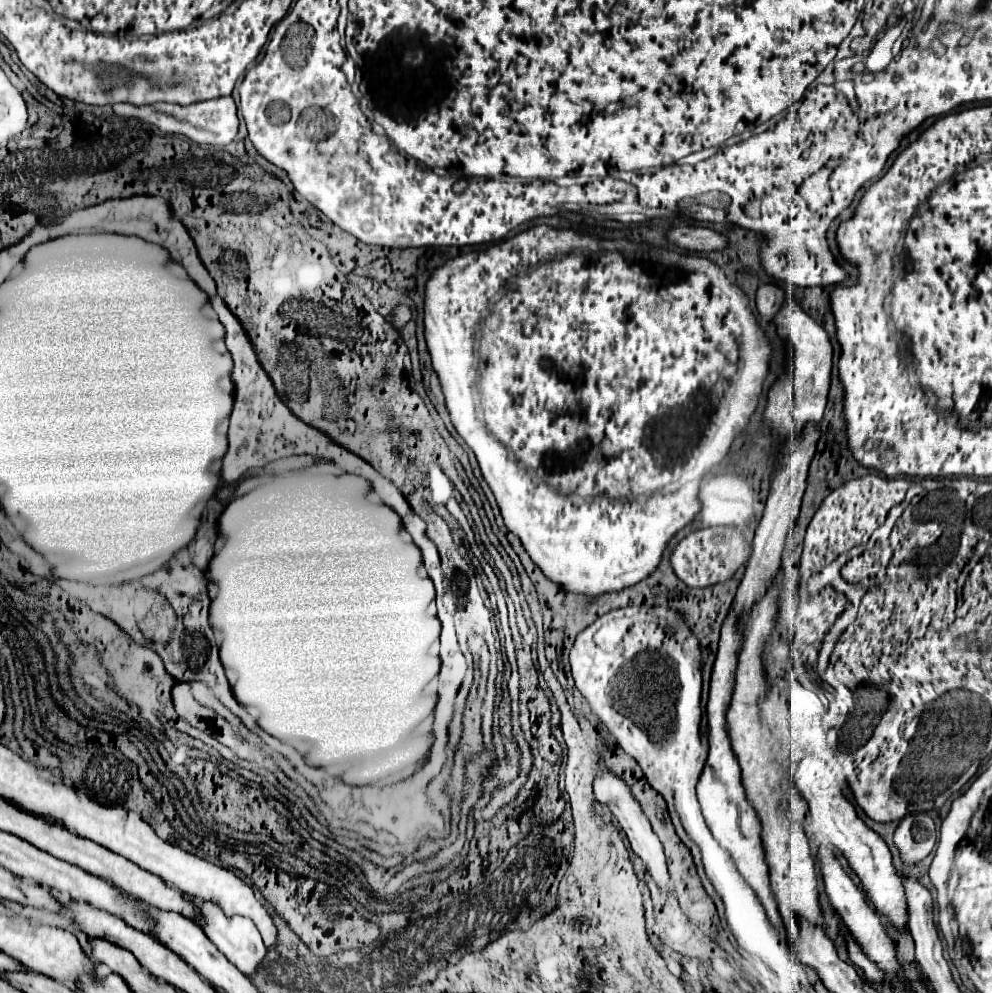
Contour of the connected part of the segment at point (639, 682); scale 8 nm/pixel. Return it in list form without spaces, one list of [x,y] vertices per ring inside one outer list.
[[[625,607],[599,617],[583,629],[571,647],[571,669],[577,689],[591,703],[597,717],[607,725],[619,745],[641,765],[649,785],[659,791],[661,753],[671,753],[683,743],[683,733],[693,733],[687,743],[699,743],[701,725],[701,645],[687,629],[681,613],[669,607]]]

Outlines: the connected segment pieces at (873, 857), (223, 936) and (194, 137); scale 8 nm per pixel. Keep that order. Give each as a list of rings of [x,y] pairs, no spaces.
[[[825,751],[821,755],[821,759],[817,759],[813,755],[803,757],[797,767],[795,783],[797,783],[797,789],[801,791],[801,795],[805,797],[805,801],[809,803],[813,821],[827,835],[827,841],[831,843],[831,847],[839,849],[843,853],[851,871],[859,877],[861,891],[865,893],[865,899],[869,901],[869,905],[881,917],[885,917],[893,927],[907,929],[907,923],[909,923],[907,897],[905,897],[903,883],[893,869],[891,853],[889,853],[885,841],[857,817],[855,807],[843,797],[843,793],[841,793],[843,773],[841,773],[841,765],[837,763],[835,753]]]
[[[187,895],[189,901],[193,901],[197,907],[199,907],[199,915],[203,919],[203,931],[205,935],[217,945],[217,949],[239,969],[243,971],[245,975],[253,977],[261,965],[261,961],[265,959],[265,945],[263,945],[263,939],[261,939],[261,933],[259,929],[253,925],[253,921],[247,921],[245,917],[225,917],[225,913],[221,909],[217,909],[217,905],[213,905],[211,901],[201,901],[197,897],[191,897]]]
[[[231,95],[201,101],[201,103],[191,103],[187,107],[175,105],[175,103],[153,103],[153,105],[143,105],[143,107],[137,107],[131,103],[117,103],[113,105],[113,111],[121,117],[137,117],[151,125],[157,125],[163,133],[181,133],[199,145],[227,145],[229,141],[235,139],[237,125],[239,125],[235,101]]]

